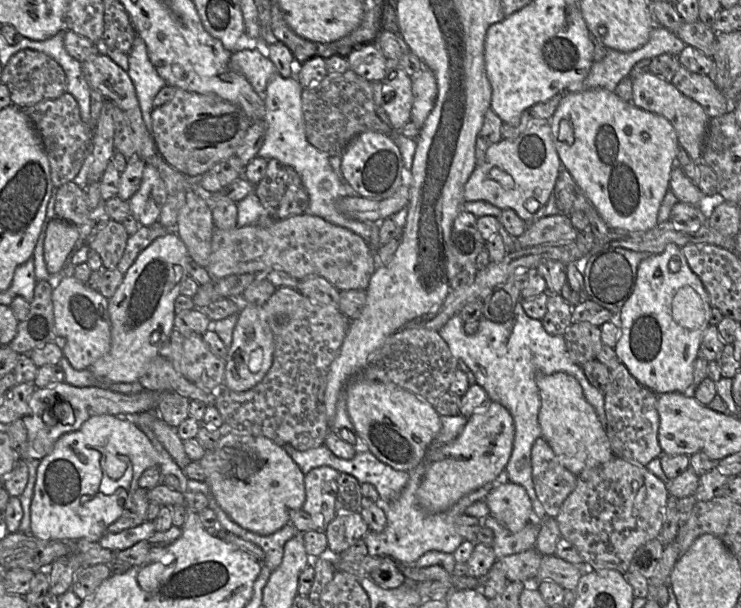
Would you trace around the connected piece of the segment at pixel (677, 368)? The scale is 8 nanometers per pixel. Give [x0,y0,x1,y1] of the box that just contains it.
[614,243,711,395]

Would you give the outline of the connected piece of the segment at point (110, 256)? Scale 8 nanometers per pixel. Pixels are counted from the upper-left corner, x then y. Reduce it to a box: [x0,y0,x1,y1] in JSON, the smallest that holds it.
[88,220,129,269]

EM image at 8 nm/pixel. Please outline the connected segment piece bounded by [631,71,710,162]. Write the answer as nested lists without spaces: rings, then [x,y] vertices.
[[[649,71],[633,79],[632,93],[632,104],[666,118],[677,133],[679,145],[686,150],[691,160],[701,161],[704,138],[710,120],[701,105],[683,95],[671,81],[665,81]]]

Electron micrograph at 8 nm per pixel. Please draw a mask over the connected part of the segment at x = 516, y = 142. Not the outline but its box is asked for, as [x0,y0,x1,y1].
[464,120,563,223]

